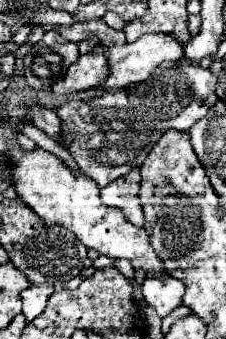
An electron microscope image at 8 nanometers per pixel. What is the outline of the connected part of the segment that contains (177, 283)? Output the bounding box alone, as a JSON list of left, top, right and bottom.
[143,276,185,318]

